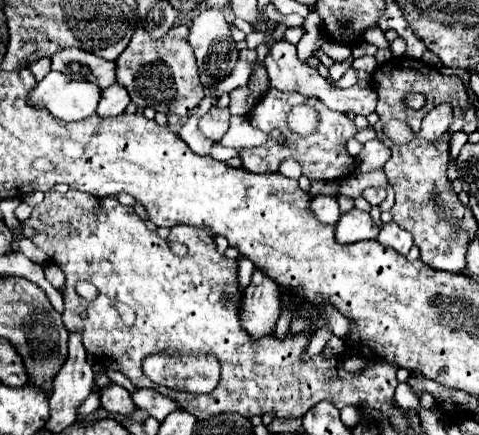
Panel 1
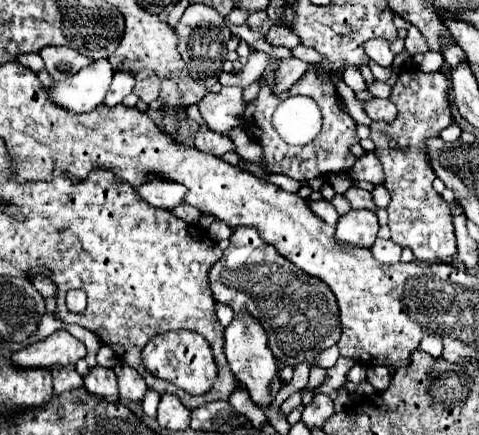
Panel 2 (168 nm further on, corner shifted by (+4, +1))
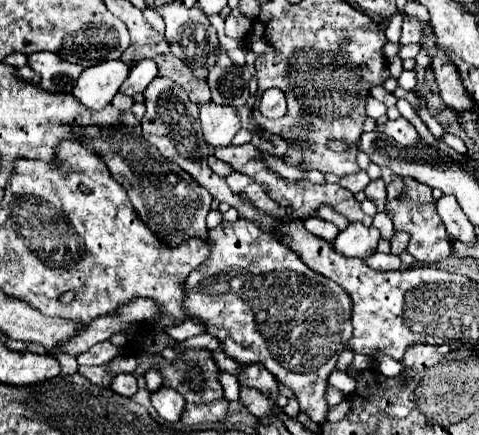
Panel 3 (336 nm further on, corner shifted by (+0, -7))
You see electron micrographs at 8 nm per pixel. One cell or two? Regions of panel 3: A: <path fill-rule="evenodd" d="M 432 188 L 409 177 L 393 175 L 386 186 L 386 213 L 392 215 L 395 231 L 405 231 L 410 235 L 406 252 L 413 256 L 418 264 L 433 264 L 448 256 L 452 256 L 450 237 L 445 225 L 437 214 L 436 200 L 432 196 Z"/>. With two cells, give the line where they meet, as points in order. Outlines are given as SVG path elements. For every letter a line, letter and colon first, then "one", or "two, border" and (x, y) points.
A: one

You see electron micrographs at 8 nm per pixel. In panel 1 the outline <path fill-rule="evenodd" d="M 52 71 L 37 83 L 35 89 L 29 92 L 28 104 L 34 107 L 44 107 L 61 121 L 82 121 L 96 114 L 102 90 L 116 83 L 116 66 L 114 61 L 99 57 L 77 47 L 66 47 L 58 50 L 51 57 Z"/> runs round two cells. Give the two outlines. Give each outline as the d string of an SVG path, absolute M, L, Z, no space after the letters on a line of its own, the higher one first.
M66 47L50 58L52 70L63 73L69 79L97 82L102 90L116 83L115 62L105 60L96 53L77 47Z
M52 70L29 92L28 104L48 109L61 121L82 121L96 114L101 95L97 82L72 80Z

